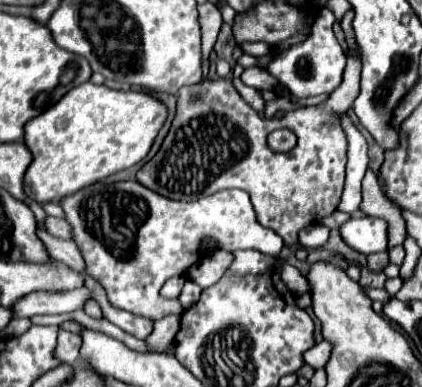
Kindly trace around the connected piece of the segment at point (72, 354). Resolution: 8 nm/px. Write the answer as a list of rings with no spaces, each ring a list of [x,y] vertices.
[[[62,331],[58,333],[58,345],[54,349],[54,357],[60,361],[60,363],[66,363],[66,365],[76,365],[78,361],[78,347],[80,347],[80,337],[76,333],[70,333],[70,331]]]

